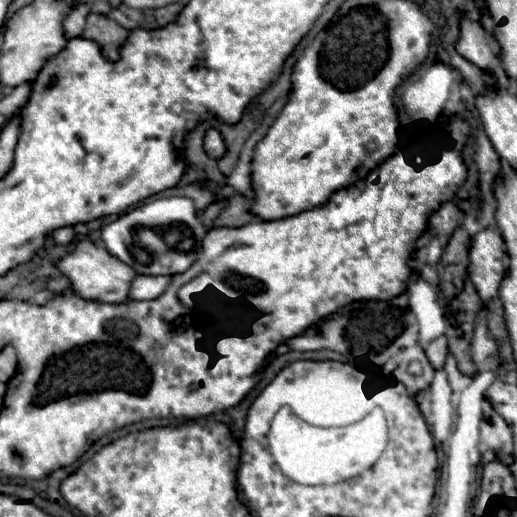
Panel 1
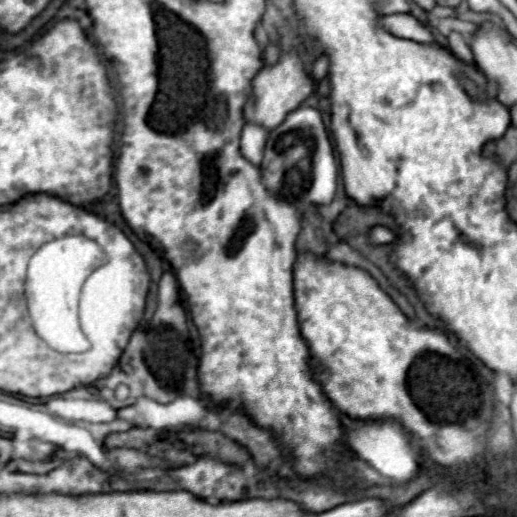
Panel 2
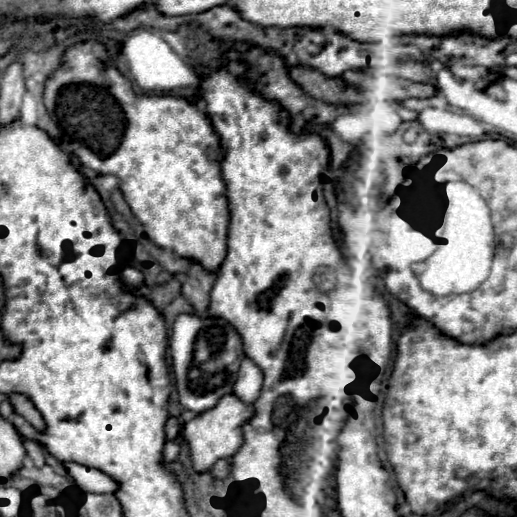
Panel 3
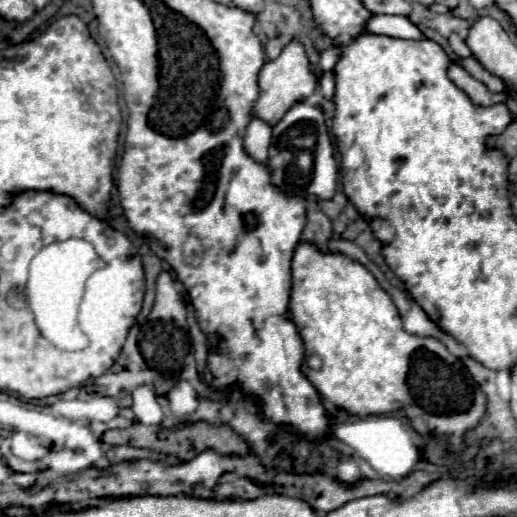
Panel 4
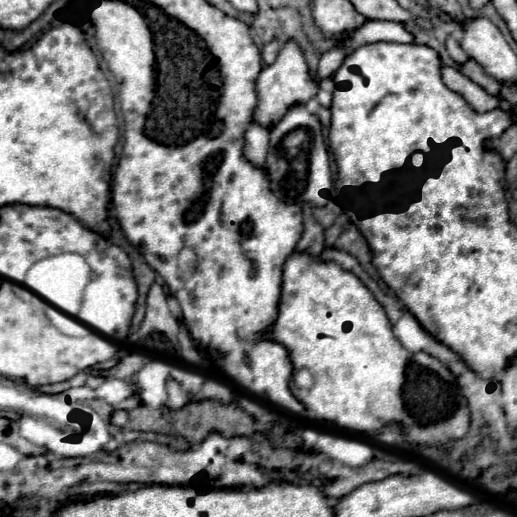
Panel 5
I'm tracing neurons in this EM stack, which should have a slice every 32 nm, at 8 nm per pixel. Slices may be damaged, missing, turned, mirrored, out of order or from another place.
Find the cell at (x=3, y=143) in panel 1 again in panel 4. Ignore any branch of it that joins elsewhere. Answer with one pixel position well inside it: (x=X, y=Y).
(x=400, y=26)

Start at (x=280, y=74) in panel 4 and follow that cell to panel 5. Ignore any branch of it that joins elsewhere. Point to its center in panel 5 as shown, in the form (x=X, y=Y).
(x=286, y=82)

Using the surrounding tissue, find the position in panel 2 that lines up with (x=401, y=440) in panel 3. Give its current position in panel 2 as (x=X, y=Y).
(x=97, y=88)

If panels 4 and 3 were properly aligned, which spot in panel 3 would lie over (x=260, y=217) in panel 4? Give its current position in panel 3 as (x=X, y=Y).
(x=252, y=305)

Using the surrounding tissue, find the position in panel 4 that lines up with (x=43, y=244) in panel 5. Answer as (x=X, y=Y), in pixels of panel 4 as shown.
(x=50, y=231)

